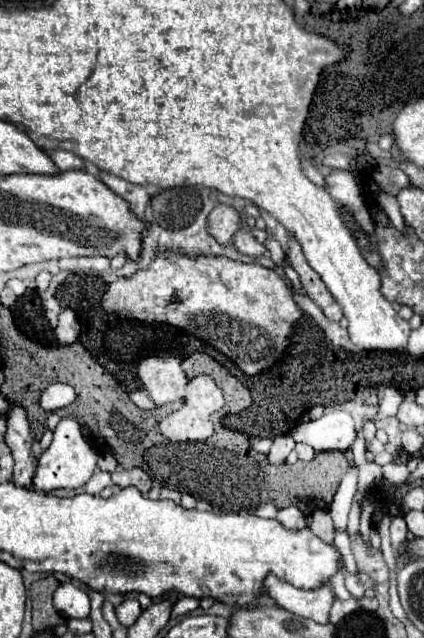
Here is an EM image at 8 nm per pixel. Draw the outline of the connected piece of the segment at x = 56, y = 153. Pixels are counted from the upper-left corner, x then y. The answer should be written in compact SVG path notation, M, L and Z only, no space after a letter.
M49 150L47 156L55 162L55 166L63 172L63 170L75 170L75 168L83 168L83 160L67 150Z

